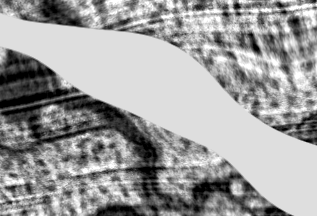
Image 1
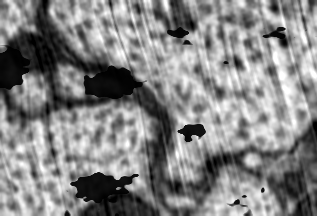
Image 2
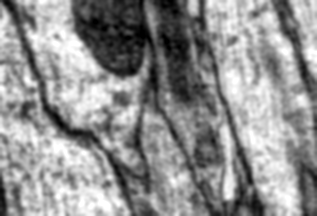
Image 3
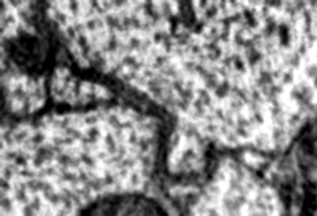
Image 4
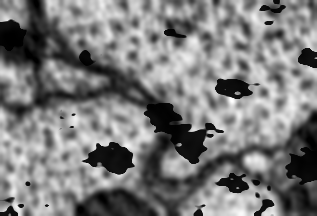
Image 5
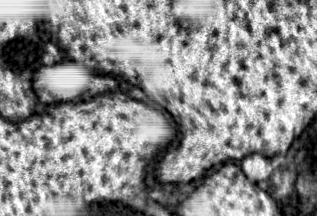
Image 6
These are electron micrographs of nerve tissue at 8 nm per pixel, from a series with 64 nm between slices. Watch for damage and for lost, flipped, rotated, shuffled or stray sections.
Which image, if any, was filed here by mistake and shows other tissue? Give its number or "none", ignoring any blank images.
3

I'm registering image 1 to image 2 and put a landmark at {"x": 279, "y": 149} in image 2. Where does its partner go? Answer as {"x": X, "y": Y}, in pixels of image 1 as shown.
{"x": 286, "y": 125}

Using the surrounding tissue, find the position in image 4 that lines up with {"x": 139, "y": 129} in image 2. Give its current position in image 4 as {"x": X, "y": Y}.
{"x": 138, "y": 129}

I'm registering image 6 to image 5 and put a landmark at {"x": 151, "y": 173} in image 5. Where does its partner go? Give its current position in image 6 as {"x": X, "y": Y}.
{"x": 151, "y": 177}

